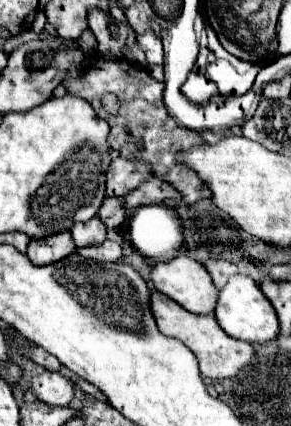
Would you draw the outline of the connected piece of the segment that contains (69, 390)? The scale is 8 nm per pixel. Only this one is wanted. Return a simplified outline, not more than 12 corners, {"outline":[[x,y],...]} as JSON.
{"outline":[[59,372],[33,376],[31,390],[39,402],[67,406],[73,382]]}

